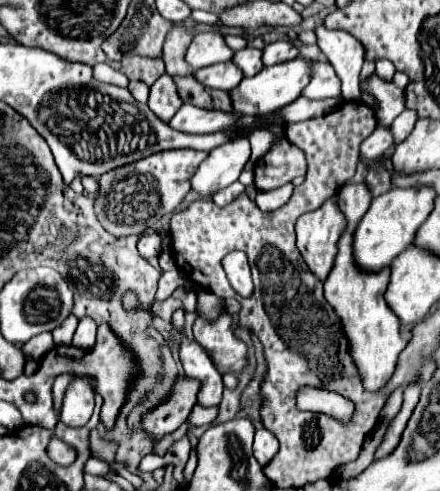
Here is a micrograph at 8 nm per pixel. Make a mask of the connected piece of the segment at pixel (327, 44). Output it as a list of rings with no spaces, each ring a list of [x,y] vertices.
[[[317,27],[315,33],[317,45],[327,55],[343,83],[343,99],[353,103],[361,101],[359,73],[363,65],[363,45],[347,31],[329,31],[325,27]]]

